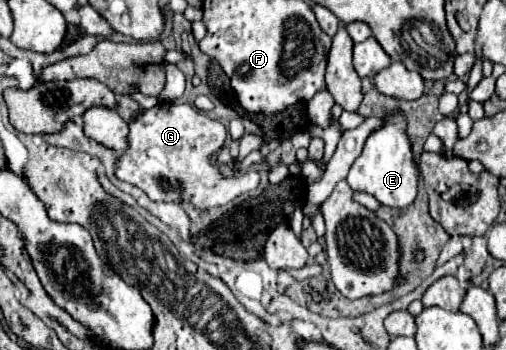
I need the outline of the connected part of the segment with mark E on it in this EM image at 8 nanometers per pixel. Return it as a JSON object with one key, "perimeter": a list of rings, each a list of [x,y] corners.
{"perimeter":[[[401,111],[383,115],[383,125],[375,129],[363,147],[363,153],[351,165],[347,183],[363,193],[373,195],[381,205],[393,209],[405,209],[415,201],[417,195],[417,167],[413,161],[411,141],[407,137],[407,117]]]}

